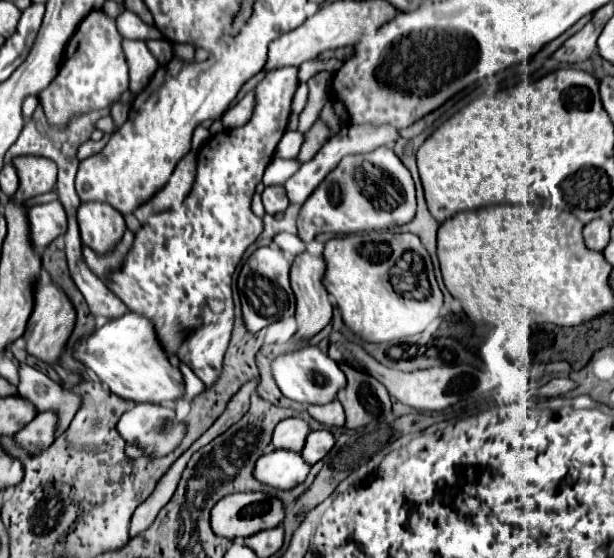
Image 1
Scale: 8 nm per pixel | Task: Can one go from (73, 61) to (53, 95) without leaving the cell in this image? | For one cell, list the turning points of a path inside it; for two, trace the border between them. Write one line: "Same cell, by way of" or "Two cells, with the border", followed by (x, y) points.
Same cell, by way of (74, 100)

